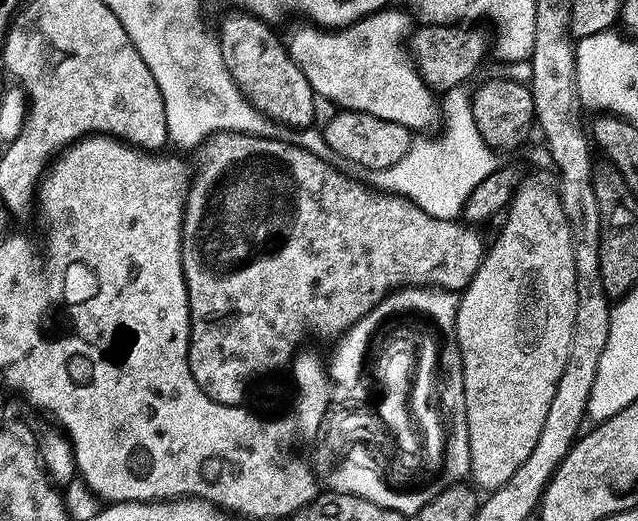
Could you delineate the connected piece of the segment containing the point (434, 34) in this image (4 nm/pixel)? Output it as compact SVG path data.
M427 23L419 26L409 36L411 58L423 82L436 93L444 93L450 87L466 84L466 79L482 65L483 58L489 55L489 35L487 39L485 32L475 28L478 26L454 23Z

